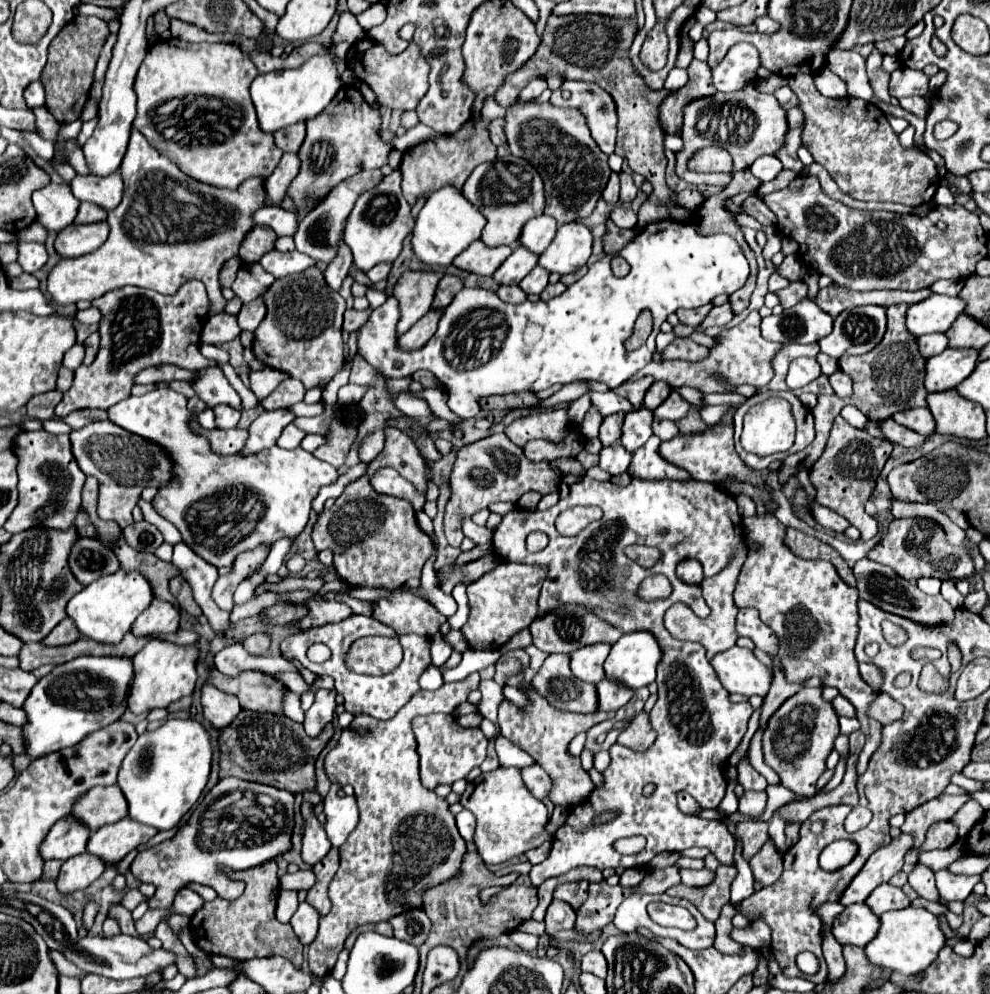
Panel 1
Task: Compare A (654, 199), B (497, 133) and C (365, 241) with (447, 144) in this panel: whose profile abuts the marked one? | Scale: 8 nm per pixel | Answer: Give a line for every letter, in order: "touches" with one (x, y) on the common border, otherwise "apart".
A: touches (498, 103)
B: touches (489, 130)
C: touches (401, 190)

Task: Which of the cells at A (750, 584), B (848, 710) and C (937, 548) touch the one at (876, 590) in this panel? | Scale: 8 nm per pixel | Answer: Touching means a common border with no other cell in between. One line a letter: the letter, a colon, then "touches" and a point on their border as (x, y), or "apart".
A: touches (858, 591)
B: apart
C: touches (891, 567)

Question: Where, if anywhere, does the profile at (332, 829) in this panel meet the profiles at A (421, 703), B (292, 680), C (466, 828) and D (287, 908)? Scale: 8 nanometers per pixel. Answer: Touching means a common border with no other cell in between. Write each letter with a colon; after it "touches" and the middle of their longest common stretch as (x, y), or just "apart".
A: touches (356, 823)
B: apart
C: apart
D: apart

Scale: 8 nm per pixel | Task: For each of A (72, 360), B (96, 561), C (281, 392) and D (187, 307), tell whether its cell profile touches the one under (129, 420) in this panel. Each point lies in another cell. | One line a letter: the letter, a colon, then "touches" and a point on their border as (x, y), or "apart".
A: apart
B: apart
C: apart
D: touches (118, 402)

